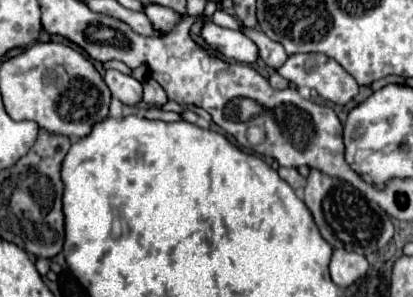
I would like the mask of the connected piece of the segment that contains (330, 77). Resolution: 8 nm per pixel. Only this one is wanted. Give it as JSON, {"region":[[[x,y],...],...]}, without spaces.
{"region":[[[320,53],[292,55],[278,73],[296,87],[316,89],[318,95],[336,105],[346,105],[358,95],[358,83],[334,59]]]}

